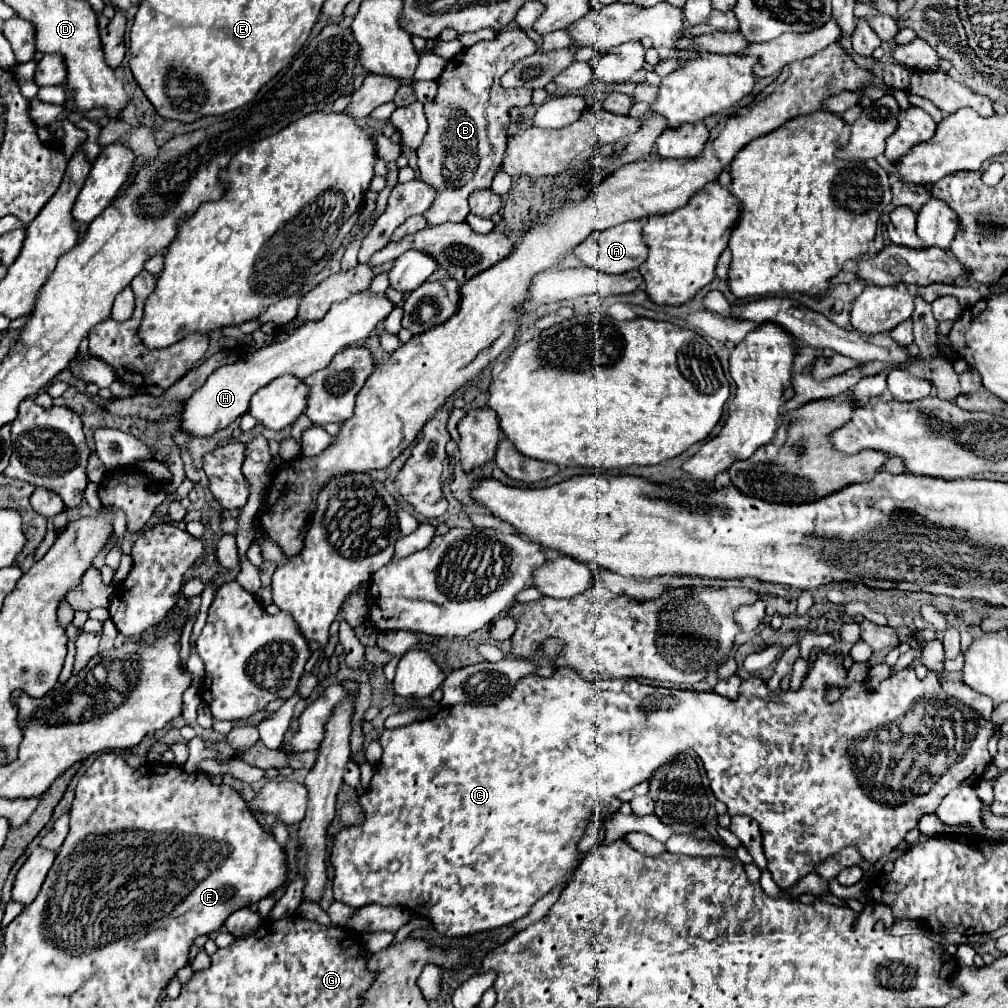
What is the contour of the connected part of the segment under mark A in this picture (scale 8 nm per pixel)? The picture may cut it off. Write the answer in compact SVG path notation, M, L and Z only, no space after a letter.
M639 220L635 222L625 222L619 224L615 228L603 230L603 232L595 232L589 238L585 238L585 242L577 244L573 248L573 254L589 268L605 272L605 274L621 274L621 272L629 272L641 266L641 262L645 262L647 258L647 246L643 242L643 234L641 234L643 224Z

